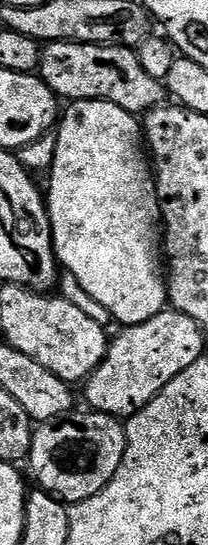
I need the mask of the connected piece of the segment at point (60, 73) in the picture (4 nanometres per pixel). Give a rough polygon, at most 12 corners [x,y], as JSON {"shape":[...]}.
{"shape":[[49,42],[40,76],[67,102],[135,115],[168,97],[133,48]]}

